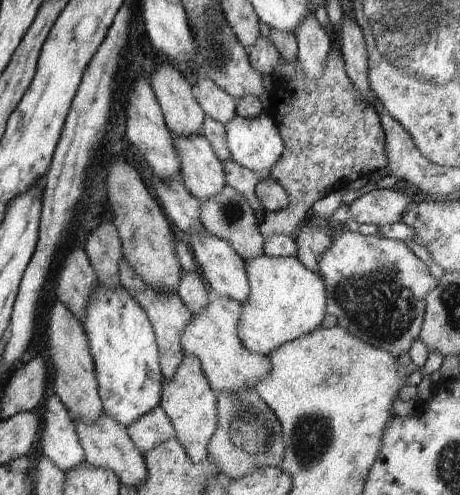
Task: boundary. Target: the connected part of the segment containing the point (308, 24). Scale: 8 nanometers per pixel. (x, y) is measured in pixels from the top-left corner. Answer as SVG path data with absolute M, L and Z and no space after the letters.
M308 11L295 30L297 59L306 76L318 78L325 67L326 57L334 45L324 27L318 23L314 11Z

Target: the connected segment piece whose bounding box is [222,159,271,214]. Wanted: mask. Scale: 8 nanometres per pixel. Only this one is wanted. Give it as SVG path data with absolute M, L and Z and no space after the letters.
M228 159L222 162L225 172L226 183L234 191L238 191L253 208L256 214L263 212L261 202L255 193L255 186L260 179L270 177L269 172L257 173L238 164L234 159Z

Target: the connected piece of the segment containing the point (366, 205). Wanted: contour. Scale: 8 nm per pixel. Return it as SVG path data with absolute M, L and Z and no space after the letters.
M401 187L393 189L374 189L349 204L352 218L358 224L371 224L379 227L382 225L400 222L402 214L406 211L406 207L411 203L410 195L403 192Z

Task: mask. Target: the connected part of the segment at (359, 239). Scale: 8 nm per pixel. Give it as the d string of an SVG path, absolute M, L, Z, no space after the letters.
M344 231L338 233L332 241L330 248L327 248L318 259L319 274L324 279L326 285L326 314L334 314L338 319L337 324L345 328L352 336L359 338L362 342L368 343L377 349L385 350L397 359L404 352L409 352L412 343L419 338L421 326L425 313L425 296L429 290L432 290L437 285L437 279L428 271L427 264L417 257L403 242L387 239L380 234L365 235L360 232Z

